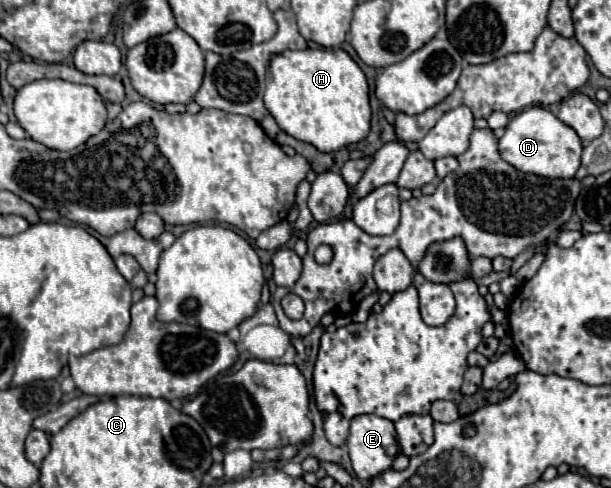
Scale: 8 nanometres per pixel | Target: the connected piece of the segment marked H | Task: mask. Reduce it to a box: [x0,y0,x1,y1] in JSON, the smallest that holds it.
[265,48,369,152]

